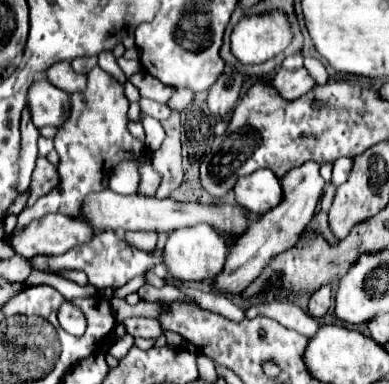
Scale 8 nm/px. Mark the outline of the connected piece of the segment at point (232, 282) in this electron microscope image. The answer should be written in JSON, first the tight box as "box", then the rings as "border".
{"box":[215,162,325,296],"border":[[[307,162],[307,164],[287,172],[285,178],[281,180],[281,186],[285,192],[281,204],[277,208],[271,208],[269,212],[257,216],[257,220],[253,220],[253,224],[247,228],[247,232],[233,246],[233,250],[229,254],[229,266],[225,266],[225,270],[215,280],[219,292],[231,294],[231,296],[241,294],[265,270],[265,266],[269,264],[269,260],[273,260],[273,256],[287,252],[289,248],[293,248],[297,244],[299,234],[305,230],[309,220],[313,218],[313,212],[321,198],[325,180],[319,174],[319,164]]]}

